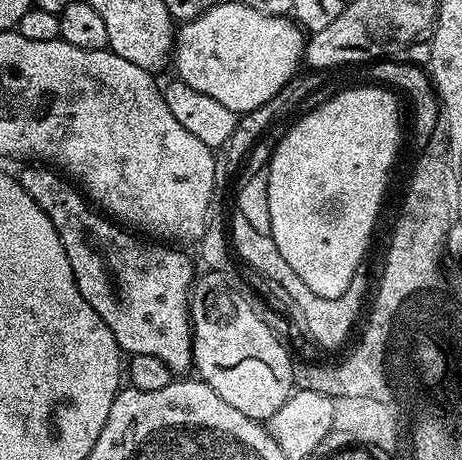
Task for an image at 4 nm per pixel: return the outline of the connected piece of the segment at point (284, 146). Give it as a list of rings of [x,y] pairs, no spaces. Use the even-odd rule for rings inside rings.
[[[373,86],[374,88],[346,88],[343,92],[338,92],[335,96],[327,98],[323,104],[318,104],[307,116],[302,116],[286,133],[282,136],[282,141],[274,148],[274,153],[270,156],[268,165],[268,210],[272,214],[272,226],[270,227],[270,237],[276,242],[276,250],[304,278],[305,284],[316,290],[320,298],[332,298],[341,300],[342,295],[355,283],[354,275],[358,272],[358,267],[362,264],[362,259],[366,256],[366,250],[370,246],[370,235],[380,220],[380,213],[384,208],[382,195],[386,192],[386,183],[390,180],[390,171],[394,168],[394,159],[398,156],[398,139],[402,136],[402,124],[398,121],[398,100],[391,89],[385,86]]]

